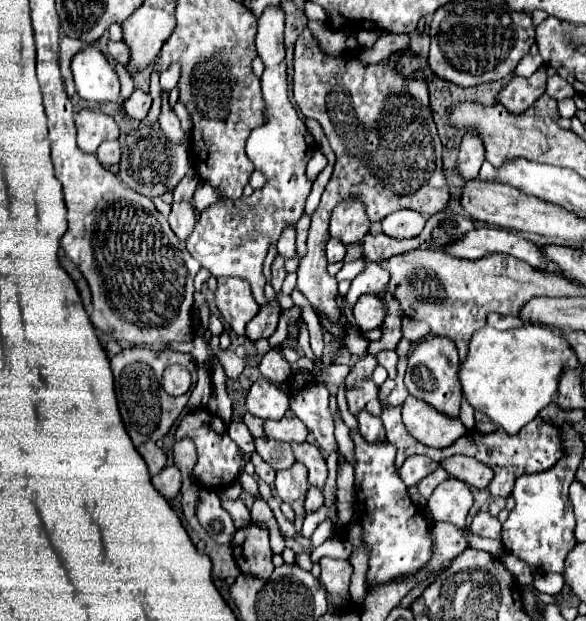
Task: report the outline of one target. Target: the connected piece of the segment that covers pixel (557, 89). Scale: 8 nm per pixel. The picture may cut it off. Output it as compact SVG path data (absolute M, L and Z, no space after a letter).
M554 75L554 77L548 77L548 85L546 85L546 93L554 99L564 99L564 97L570 97L568 93L568 81L564 81L562 77Z

